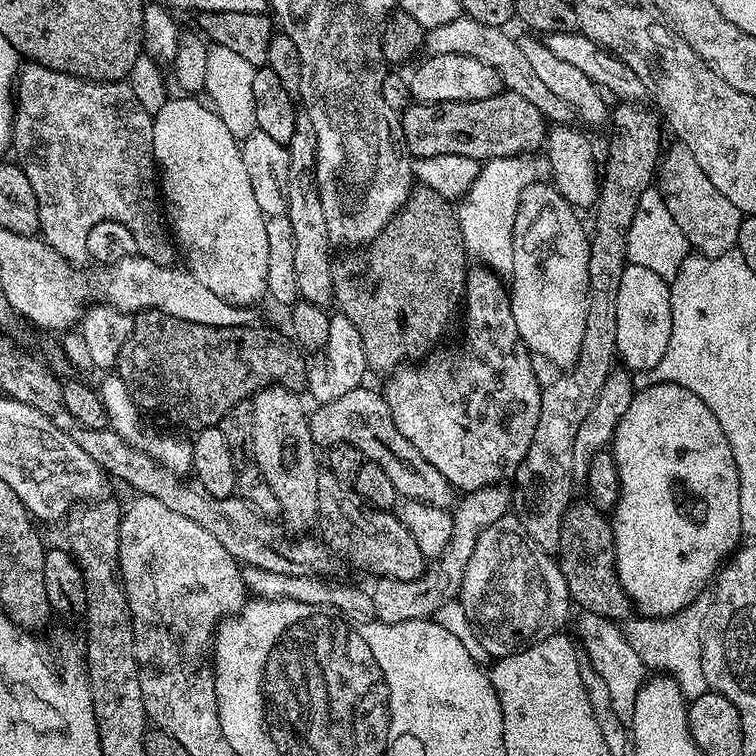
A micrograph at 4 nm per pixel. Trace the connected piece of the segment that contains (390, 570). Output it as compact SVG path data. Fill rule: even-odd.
M327 470L318 475L318 532L337 556L389 580L418 580L424 574L426 558L399 518L388 510L369 508L355 488L338 482Z

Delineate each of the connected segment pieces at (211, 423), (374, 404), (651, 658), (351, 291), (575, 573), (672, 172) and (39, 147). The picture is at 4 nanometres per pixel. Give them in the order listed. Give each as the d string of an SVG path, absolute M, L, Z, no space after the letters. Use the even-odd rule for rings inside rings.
M142 312L135 317L132 333L130 338L126 338L126 346L122 346L122 350L116 359L114 372L120 376L122 382L126 384L133 398L133 402L144 414L149 412L161 412L170 423L176 424L193 424L193 429L215 428L219 425L221 418L226 414L226 410L230 410L230 406L238 406L238 402L247 400L263 390L263 388L271 388L273 386L283 386L285 388L295 389L296 384L303 385L306 380L306 363L305 357L302 355L301 349L287 335L284 336L280 332L274 332L270 328L260 328L261 326L198 326L194 322L182 322L178 318L174 318L170 314L162 314L161 312Z
M361 386L350 390L350 394L342 394L329 404L321 404L311 409L308 416L308 425L312 440L317 446L331 446L334 444L349 444L358 450L362 450L365 461L369 464L382 466L382 471L394 482L394 490L397 497L404 500L417 500L423 504L432 504L436 508L451 509L454 504L452 495L454 489L418 450L414 445L402 438L402 430L394 426L394 418L390 414L390 406L379 391L376 392L369 386Z
M702 594L694 603L674 613L673 616L641 620L632 618L623 629L625 638L629 640L630 646L634 648L646 669L656 674L671 676L673 682L680 688L680 693L689 702L698 699L703 692L709 691L706 674L702 674L702 646L704 626L708 622L712 601L711 595Z
M424 190L421 193L421 196L419 194L413 194L408 197L408 201L404 203L400 215L392 221L390 230L380 232L376 236L376 239L365 249L365 252L367 252L364 256L360 256L357 259L344 260L341 264L339 261L339 274L332 277L332 295L334 297L335 307L340 307L337 309L346 318L350 318L350 322L354 322L354 326L357 327L358 334L362 334L362 346L366 354L366 362L373 373L384 372L383 374L388 374L409 362L416 362L421 358L427 357L439 345L436 343L443 338L444 331L452 324L452 319L455 316L457 319L458 313L461 311L464 303L464 286L468 282L470 264L466 259L466 253L462 247L460 226L456 223L453 205L449 201L442 199L437 192Z
M573 503L564 515L560 527L560 551L558 563L566 578L568 594L577 609L602 615L615 622L624 622L633 615L634 605L620 585L616 572L616 543L612 533L612 521L599 512L593 504Z
M679 142L663 153L658 165L658 191L664 198L664 205L670 210L678 230L688 239L689 245L701 256L726 256L737 247L742 214L722 190L714 187L714 182L702 174L702 166L694 162L694 154Z
M31 62L21 67L14 85L11 151L16 152L15 163L34 186L41 239L73 265L89 263L89 234L98 222L104 221L127 224L140 242L140 254L152 262L168 267L175 263L178 252L164 217L153 158L152 117L153 113L138 102L131 83L83 80Z

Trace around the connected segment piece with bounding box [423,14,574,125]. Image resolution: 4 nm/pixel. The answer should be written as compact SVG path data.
M462 14L459 19L448 22L446 26L431 29L424 37L423 51L428 56L454 54L474 58L485 64L487 68L491 68L496 73L499 83L507 91L526 98L526 102L530 102L530 106L538 106L545 121L551 122L553 125L571 125L574 120L571 106L562 102L562 98L558 98L558 94L553 94L539 80L538 74L534 74L534 66L530 66L530 62L526 62L526 54L522 54L519 43L515 39L512 41L504 31L503 27L486 26L482 22L472 20L469 16Z

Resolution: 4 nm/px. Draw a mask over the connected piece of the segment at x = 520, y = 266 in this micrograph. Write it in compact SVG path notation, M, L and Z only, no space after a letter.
M537 182L522 194L512 235L514 266L508 289L520 340L533 355L550 360L560 370L577 362L589 309L591 237L577 216L577 211L551 183Z

